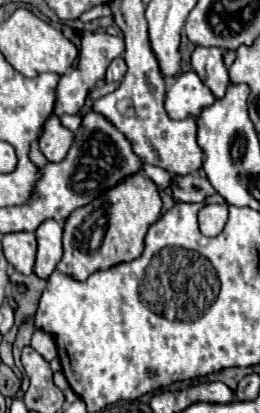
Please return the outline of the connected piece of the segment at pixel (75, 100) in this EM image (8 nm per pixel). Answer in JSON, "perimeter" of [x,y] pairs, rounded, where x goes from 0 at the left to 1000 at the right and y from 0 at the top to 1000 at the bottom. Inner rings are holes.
{"perimeter":[[[327,77],[312,92],[312,126],[304,126],[304,160],[258,179],[227,189],[219,203],[219,242],[212,242],[212,276],[242,281],[242,276],[296,276],[304,262],[327,252],[327,237],[342,228],[342,218],[358,218],[358,208],[373,203],[373,194],[388,194],[404,184],[412,160],[473,136],[481,126],[481,102],[465,87],[427,87],[427,82],[381,82],[381,77]]]}

